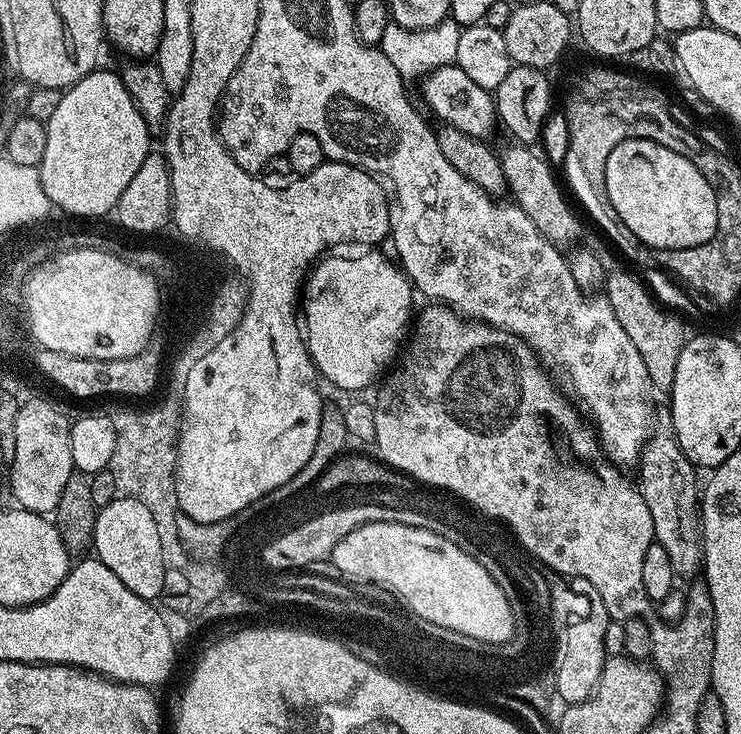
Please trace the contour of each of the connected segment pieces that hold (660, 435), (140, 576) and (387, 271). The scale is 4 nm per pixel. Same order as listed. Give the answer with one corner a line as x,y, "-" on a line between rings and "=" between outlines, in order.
667,427
664,428
658,429
656,437
653,440
651,437
647,441
646,452
652,457
639,461
638,487
646,506
650,506
650,518
654,518
655,543
660,544
662,550
666,550
666,554
670,554
670,562
677,577
681,581
691,582
697,579
702,566
702,548
697,533
695,536
692,530
688,514
688,508
694,507
695,504
697,507
698,504
698,484
696,488
698,472
676,445
675,435
670,434
=
118,498
110,502
110,506
99,509
96,513
96,525
92,543
95,559
104,563
107,568
114,570
122,582
134,594
143,600
155,601
156,595
166,588
166,565
162,541
158,536
158,522
142,502
127,498
=
364,250
361,251
364,252
361,256
348,256
345,260
323,259
317,265
318,272
311,275
306,299
302,304
302,324
306,329
306,343
317,373
324,380
332,376
334,386
351,387
357,393
364,390
372,379
375,381
393,363
394,357
401,351
402,341
414,316
412,280
408,279
395,263
390,264
382,253
376,251
380,250

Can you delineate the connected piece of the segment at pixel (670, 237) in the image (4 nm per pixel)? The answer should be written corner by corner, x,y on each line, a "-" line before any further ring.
627,139
618,142
610,151
607,168
614,170
616,188
610,198
614,198
614,206
618,206
617,214
622,214
622,222
634,233
647,241
651,250
698,247
711,240
716,231
718,213
712,202
709,185
693,162
688,161
674,150
650,140

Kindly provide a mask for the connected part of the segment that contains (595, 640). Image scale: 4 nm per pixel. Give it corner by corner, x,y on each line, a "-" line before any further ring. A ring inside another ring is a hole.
572,576
570,585
574,594
587,597
588,604
592,604
592,616
580,624
580,628
572,628
564,640
560,640
560,652
554,656
556,672
556,691
557,697
564,699
565,705
582,704
596,691
600,683
600,675
604,670
604,639
606,638
606,626
610,623
610,617
606,606
602,602
602,597
580,576

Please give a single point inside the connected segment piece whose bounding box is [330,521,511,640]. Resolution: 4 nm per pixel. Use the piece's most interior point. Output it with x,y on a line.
431,576

